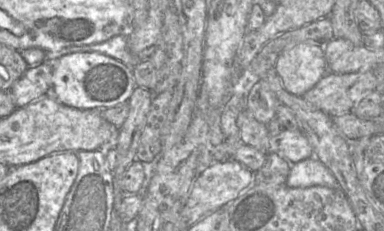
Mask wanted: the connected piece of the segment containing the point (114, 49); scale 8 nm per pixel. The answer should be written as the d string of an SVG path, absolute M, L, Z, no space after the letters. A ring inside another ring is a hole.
M122 33L100 43L69 46L58 51L46 51L46 60L52 63L57 61L57 59L59 59L61 56L70 53L100 52L116 58L129 67L134 68L134 66L140 61L140 59L130 52L128 48L127 38L128 36Z

